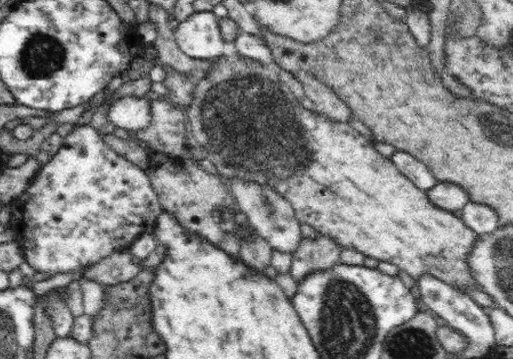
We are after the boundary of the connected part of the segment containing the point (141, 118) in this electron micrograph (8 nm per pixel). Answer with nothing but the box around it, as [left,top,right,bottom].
[107,96,151,132]

